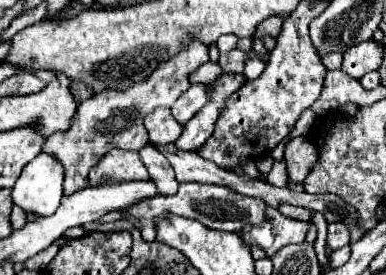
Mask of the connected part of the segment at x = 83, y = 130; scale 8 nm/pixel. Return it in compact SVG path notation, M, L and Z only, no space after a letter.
M190 40L182 46L178 54L174 54L174 58L168 58L166 62L162 62L162 66L156 66L150 78L144 78L142 82L136 82L126 90L104 90L80 102L74 114L74 122L70 122L70 130L48 136L44 146L44 152L54 154L64 164L64 194L74 194L76 190L86 188L88 172L112 148L144 148L148 144L146 128L144 124L140 124L144 116L158 106L170 108L176 102L176 98L190 88L190 74L204 62L208 62L208 46L204 42Z

